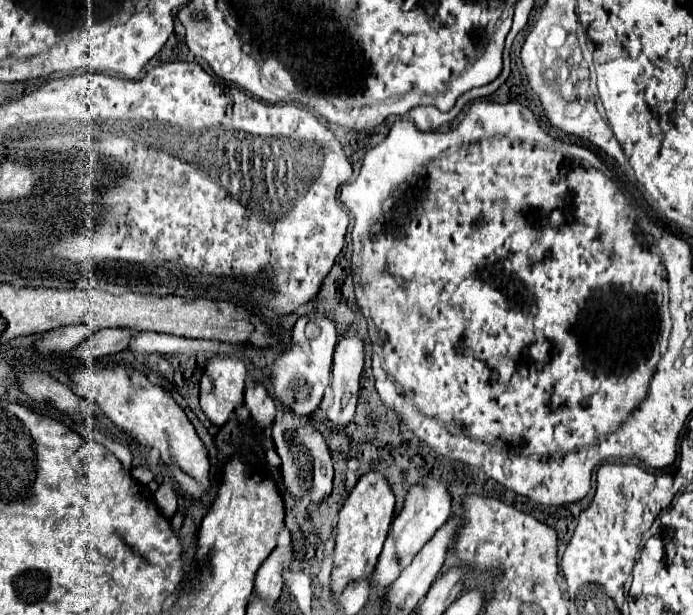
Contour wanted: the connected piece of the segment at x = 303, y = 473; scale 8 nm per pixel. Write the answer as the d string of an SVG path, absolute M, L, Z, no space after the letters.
M284 411L274 421L272 439L276 453L282 461L280 471L284 489L294 499L302 499L304 495L308 495L312 503L322 503L332 493L332 477L334 477L332 455L328 451L324 437L312 425L302 425L302 421L296 419L296 415L288 415L288 411Z

